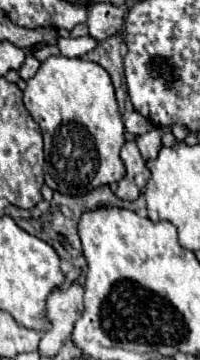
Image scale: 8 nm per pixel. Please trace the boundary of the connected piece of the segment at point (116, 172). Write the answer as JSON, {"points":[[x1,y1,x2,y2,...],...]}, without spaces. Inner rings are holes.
{"points":[[49,57,27,81,23,101,39,123,45,141,45,185,65,195,83,195,87,189,117,183,125,177,119,157,125,145,125,127,117,107,109,73,85,59]]}

